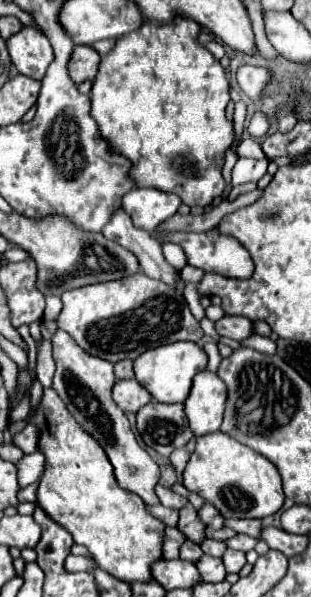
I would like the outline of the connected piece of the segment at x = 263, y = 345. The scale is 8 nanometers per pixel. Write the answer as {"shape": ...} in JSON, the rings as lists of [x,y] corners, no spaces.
{"shape":[[[254,334],[248,339],[240,342],[242,347],[250,347],[259,352],[275,355],[277,353],[276,343],[269,337]]]}

